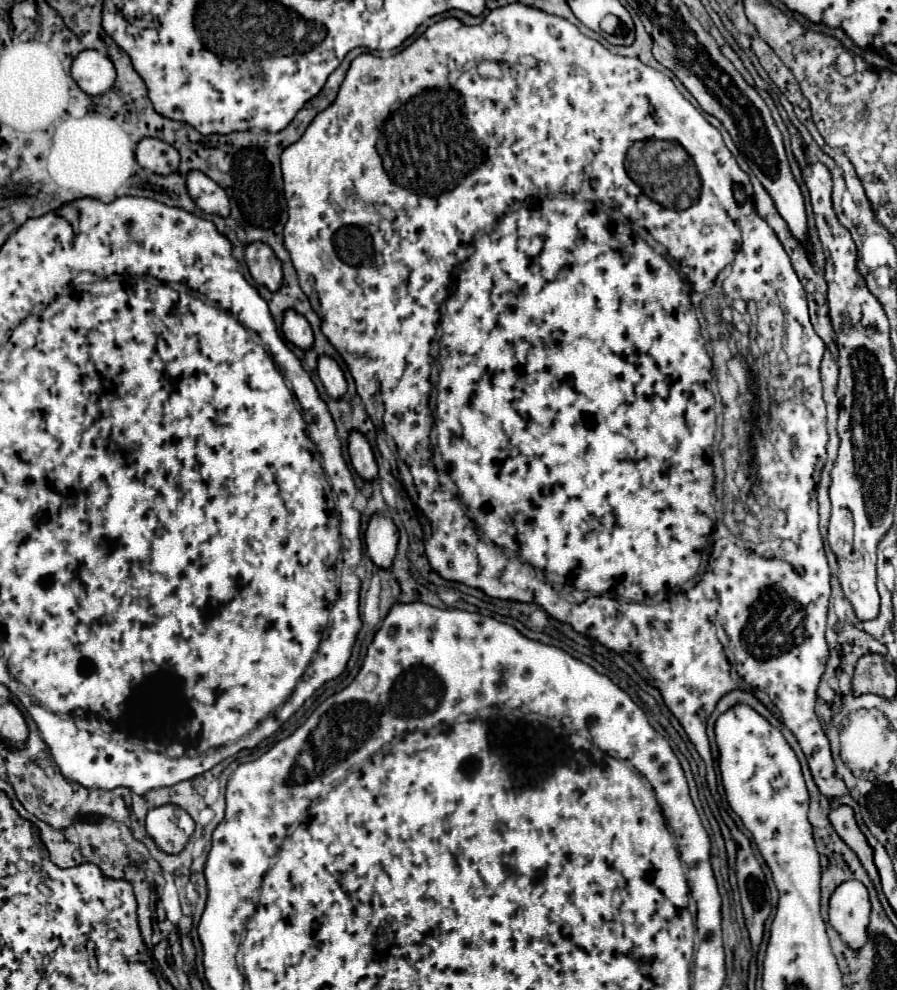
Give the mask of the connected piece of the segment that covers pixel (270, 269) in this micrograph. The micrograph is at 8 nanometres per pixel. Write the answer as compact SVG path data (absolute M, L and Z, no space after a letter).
M252 243L246 247L246 263L250 269L250 275L256 283L268 287L272 293L280 289L282 281L282 265L274 251L264 243Z

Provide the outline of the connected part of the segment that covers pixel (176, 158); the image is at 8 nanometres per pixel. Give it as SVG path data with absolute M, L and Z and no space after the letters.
M146 137L136 147L136 159L144 169L150 169L156 175L168 175L174 173L180 165L180 155L172 145Z

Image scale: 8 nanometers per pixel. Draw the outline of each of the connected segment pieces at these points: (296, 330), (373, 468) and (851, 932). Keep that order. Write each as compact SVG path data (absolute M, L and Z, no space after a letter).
M286 311L284 313L284 323L282 323L282 333L284 337L294 343L296 347L308 351L312 349L312 341L314 341L314 335L312 335L312 327L308 325L308 321L296 313L296 311Z
M350 433L350 459L356 473L364 481L374 481L378 477L378 465L374 461L374 453L362 433Z
M860 881L840 883L830 897L830 925L852 951L868 940L870 911L868 891Z

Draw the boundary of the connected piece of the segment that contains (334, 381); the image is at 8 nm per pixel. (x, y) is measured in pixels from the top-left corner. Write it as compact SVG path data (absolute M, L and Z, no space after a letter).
M322 355L318 361L318 375L322 379L324 389L328 391L328 395L332 399L338 401L346 395L346 379L344 379L344 373L340 371L340 367L334 359Z

